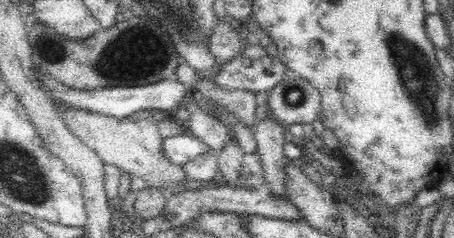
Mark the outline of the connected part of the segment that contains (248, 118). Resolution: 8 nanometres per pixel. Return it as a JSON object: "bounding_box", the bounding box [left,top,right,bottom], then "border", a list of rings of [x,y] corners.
{"bounding_box":[198,75,255,127],"border":[[[201,75],[198,79],[198,88],[203,96],[209,101],[213,101],[227,108],[227,111],[242,121],[245,125],[252,127],[255,121],[255,92],[245,89],[237,91],[226,91],[219,87],[214,87],[213,82],[206,75]]]}

